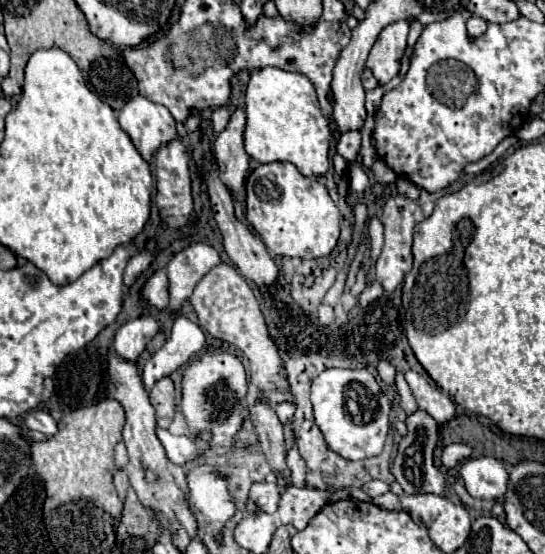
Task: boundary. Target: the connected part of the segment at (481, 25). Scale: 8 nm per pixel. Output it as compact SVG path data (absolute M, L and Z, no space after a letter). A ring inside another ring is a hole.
M473 16L469 22L467 22L467 32L469 32L469 38L477 38L481 36L483 32L487 30L487 22L479 16Z

